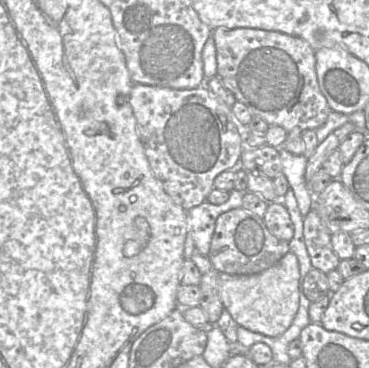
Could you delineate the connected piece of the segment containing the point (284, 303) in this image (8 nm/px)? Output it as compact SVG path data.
M288 252L275 265L260 273L253 275L220 273L221 301L239 326L269 337L277 337L290 327L298 311L299 279L298 258L293 252Z

